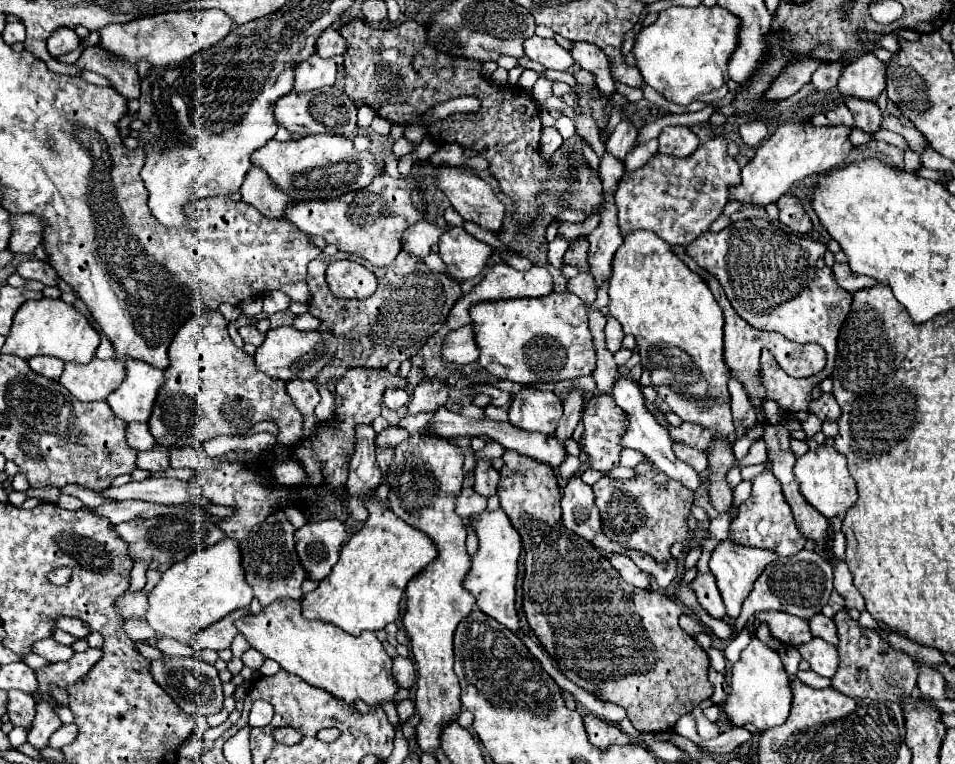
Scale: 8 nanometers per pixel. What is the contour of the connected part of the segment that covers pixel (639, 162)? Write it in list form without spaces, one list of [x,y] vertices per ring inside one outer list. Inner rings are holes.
[[[649,140],[647,144],[637,146],[635,150],[631,150],[625,158],[625,172],[633,172],[641,166],[645,166],[655,154],[658,152],[658,140]]]

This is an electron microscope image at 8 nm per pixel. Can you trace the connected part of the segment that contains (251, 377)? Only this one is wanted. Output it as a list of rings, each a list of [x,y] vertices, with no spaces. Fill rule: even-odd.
[[[205,310],[193,316],[169,346],[165,384],[149,418],[149,430],[155,442],[167,448],[195,446],[221,434],[247,434],[260,421],[273,421],[279,429],[277,440],[287,446],[301,441],[303,416],[287,394],[285,382],[257,370],[253,358],[235,348],[221,312]]]

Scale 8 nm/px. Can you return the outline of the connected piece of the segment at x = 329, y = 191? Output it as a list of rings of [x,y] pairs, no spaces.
[[[313,134],[287,142],[271,140],[251,154],[251,164],[265,170],[275,186],[279,186],[279,190],[283,190],[291,200],[343,196],[349,190],[361,190],[369,186],[371,180],[381,172],[375,168],[371,152],[357,152],[349,138],[331,134]]]

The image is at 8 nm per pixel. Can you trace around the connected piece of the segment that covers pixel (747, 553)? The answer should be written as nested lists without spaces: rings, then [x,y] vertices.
[[[725,540],[725,542],[719,542],[717,548],[713,550],[711,554],[711,560],[709,560],[709,568],[711,568],[711,574],[715,576],[717,580],[717,586],[719,586],[719,592],[725,600],[725,606],[727,606],[727,616],[731,618],[737,618],[739,612],[741,612],[741,602],[747,598],[747,594],[751,592],[753,588],[753,582],[757,580],[757,576],[763,572],[763,568],[773,562],[777,556],[771,552],[771,550],[761,550],[761,548],[747,548],[747,546],[741,546],[741,544],[735,544],[731,540]]]

